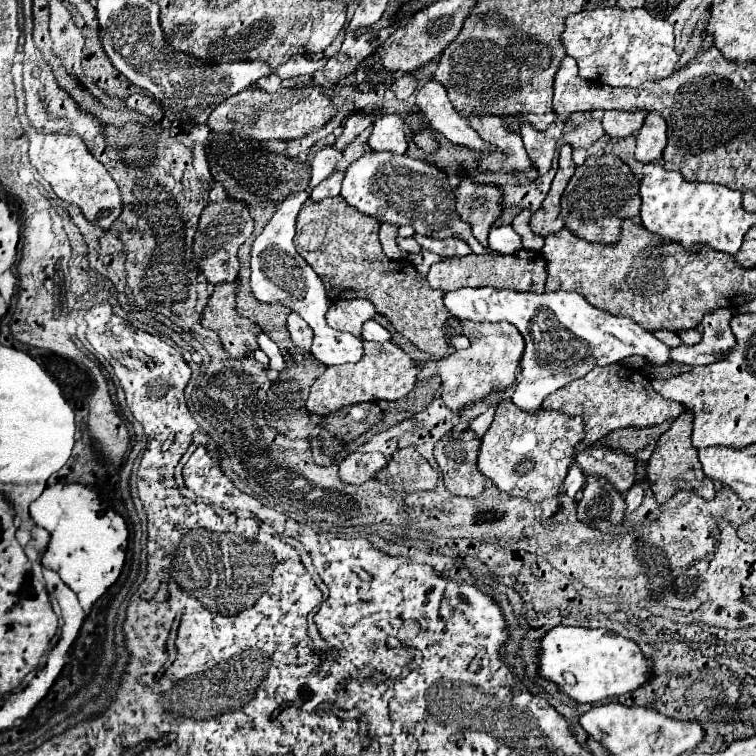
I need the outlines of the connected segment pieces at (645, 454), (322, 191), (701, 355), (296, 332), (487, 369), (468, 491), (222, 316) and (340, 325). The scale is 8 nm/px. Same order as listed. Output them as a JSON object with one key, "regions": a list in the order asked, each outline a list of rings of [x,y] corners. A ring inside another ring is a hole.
{"regions":[[[[673,419],[661,423],[661,425],[653,425],[653,427],[625,427],[619,431],[609,433],[607,437],[603,437],[599,443],[595,445],[609,445],[609,447],[617,447],[623,449],[625,453],[633,455],[639,461],[647,461],[651,457],[651,451],[657,445],[657,437],[661,437],[669,427],[671,427]]],[[[333,173],[331,177],[327,177],[325,181],[321,181],[309,195],[311,201],[321,201],[325,197],[333,197],[333,195],[339,195],[339,185],[341,185],[341,177],[343,173]]],[[[717,309],[717,313],[707,313],[701,321],[701,341],[697,345],[679,345],[671,349],[671,361],[685,363],[691,367],[709,365],[719,361],[735,345],[735,337],[729,329],[729,309]]],[[[293,311],[289,313],[289,319],[287,319],[287,329],[291,333],[291,339],[297,347],[301,347],[301,317]]],[[[461,321],[463,335],[469,339],[469,347],[465,351],[457,351],[441,361],[419,363],[421,371],[417,379],[425,379],[431,375],[441,375],[443,379],[443,401],[449,409],[459,411],[465,405],[485,397],[497,389],[507,389],[515,383],[515,369],[519,367],[523,355],[523,337],[511,323],[477,323],[477,321]]],[[[473,431],[445,433],[433,453],[449,491],[461,497],[479,497],[483,493],[485,477],[477,469],[477,435]]],[[[239,281],[221,283],[215,287],[203,309],[203,325],[213,329],[221,337],[223,347],[231,355],[243,357],[249,351],[257,349],[257,335],[261,333],[261,327],[237,313],[237,287]]],[[[349,299],[349,301],[333,301],[327,311],[327,323],[333,329],[349,331],[355,337],[361,337],[361,325],[373,319],[377,313],[373,303],[367,299]]]]}

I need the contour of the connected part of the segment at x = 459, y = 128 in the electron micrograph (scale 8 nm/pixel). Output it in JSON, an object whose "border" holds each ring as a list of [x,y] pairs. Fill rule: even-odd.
{"border":[[[431,79],[423,89],[419,89],[417,107],[427,117],[431,127],[443,137],[447,137],[451,143],[481,153],[497,151],[495,145],[481,139],[479,133],[469,125],[469,121],[453,109],[445,87],[441,87],[435,79]]]}

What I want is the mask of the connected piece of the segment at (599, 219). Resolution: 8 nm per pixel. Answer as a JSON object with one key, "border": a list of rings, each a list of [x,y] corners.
{"border":[[[591,155],[579,165],[569,179],[569,185],[561,199],[561,215],[565,227],[581,239],[591,243],[615,243],[619,239],[621,221],[641,221],[639,207],[641,197],[637,193],[639,177],[615,155]]]}

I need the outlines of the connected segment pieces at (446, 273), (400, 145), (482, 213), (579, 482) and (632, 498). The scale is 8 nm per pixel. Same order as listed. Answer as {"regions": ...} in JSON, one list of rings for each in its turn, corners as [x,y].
{"regions":[[[[517,251],[505,257],[499,257],[499,255],[451,257],[447,261],[431,265],[427,275],[431,289],[441,289],[443,293],[455,291],[461,287],[495,287],[495,289],[509,289],[509,291],[543,293],[545,279],[547,279],[547,263],[539,251]]],[[[383,115],[373,123],[373,131],[369,137],[369,147],[373,151],[389,151],[397,155],[405,155],[407,137],[403,131],[403,119],[399,115]]],[[[461,175],[455,187],[455,213],[461,221],[471,225],[473,237],[487,247],[487,235],[493,223],[501,217],[503,191],[493,183],[477,183],[467,175]]],[[[573,463],[567,477],[565,477],[565,493],[569,497],[575,497],[577,491],[583,487],[583,483],[585,483],[585,473],[581,471],[581,467],[577,463]]],[[[639,481],[633,483],[633,487],[625,493],[625,501],[627,501],[627,513],[631,513],[633,509],[637,509],[641,505],[643,499],[643,485]]]]}

